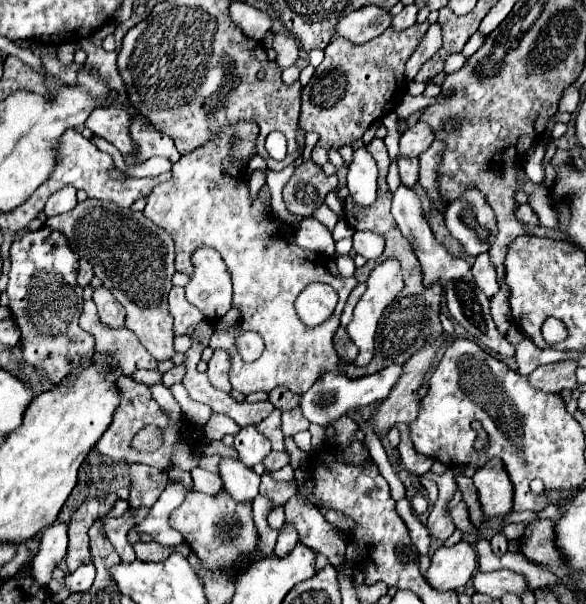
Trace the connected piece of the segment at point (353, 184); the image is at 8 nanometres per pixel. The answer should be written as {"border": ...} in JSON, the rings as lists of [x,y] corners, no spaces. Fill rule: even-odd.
{"border":[[[366,147],[354,151],[354,161],[348,165],[348,189],[350,197],[360,207],[370,207],[376,201],[376,179],[378,169],[368,155]]]}

